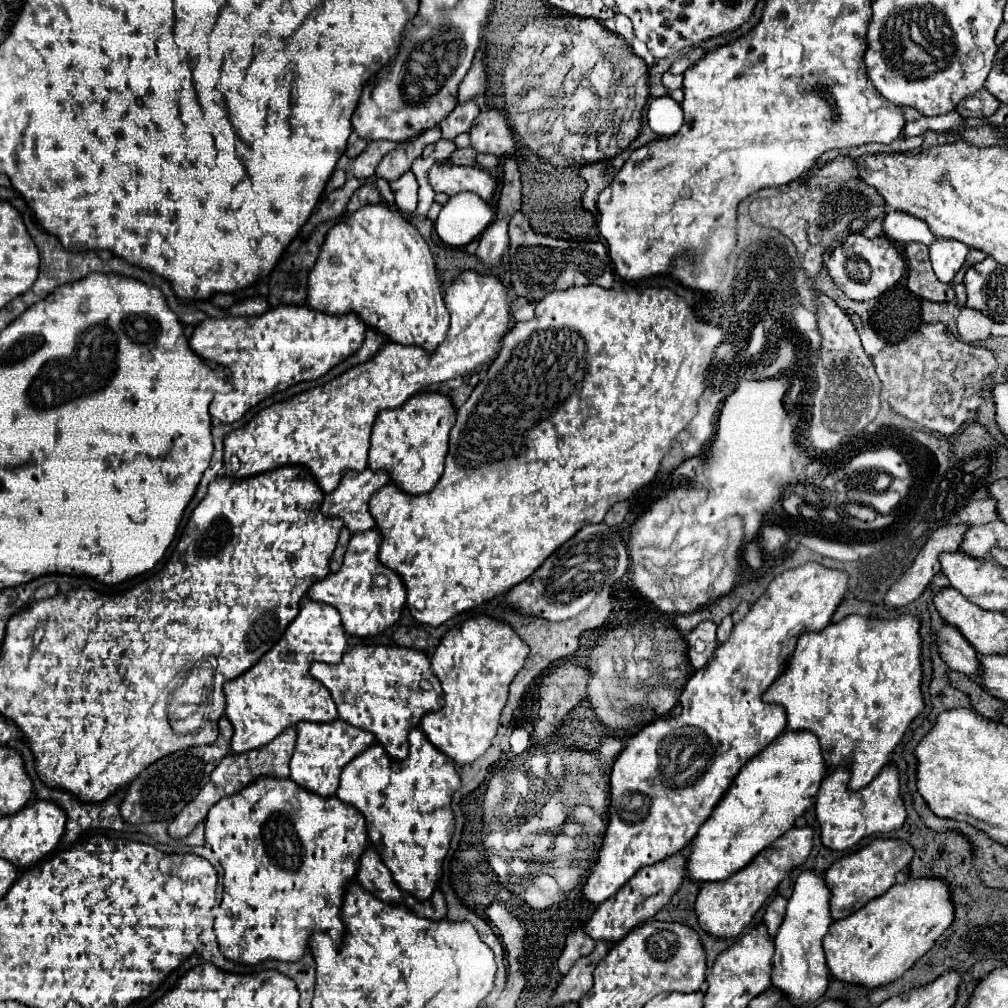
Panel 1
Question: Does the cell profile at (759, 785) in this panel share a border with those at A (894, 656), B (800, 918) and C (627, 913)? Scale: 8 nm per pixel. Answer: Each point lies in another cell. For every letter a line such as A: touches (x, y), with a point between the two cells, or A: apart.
A: touches (818, 740)
B: apart
C: touches (686, 864)

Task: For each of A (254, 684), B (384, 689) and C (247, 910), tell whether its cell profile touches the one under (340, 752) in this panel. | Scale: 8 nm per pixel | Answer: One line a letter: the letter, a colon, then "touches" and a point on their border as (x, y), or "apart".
A: touches (315, 721)
B: touches (359, 727)
C: touches (308, 789)

